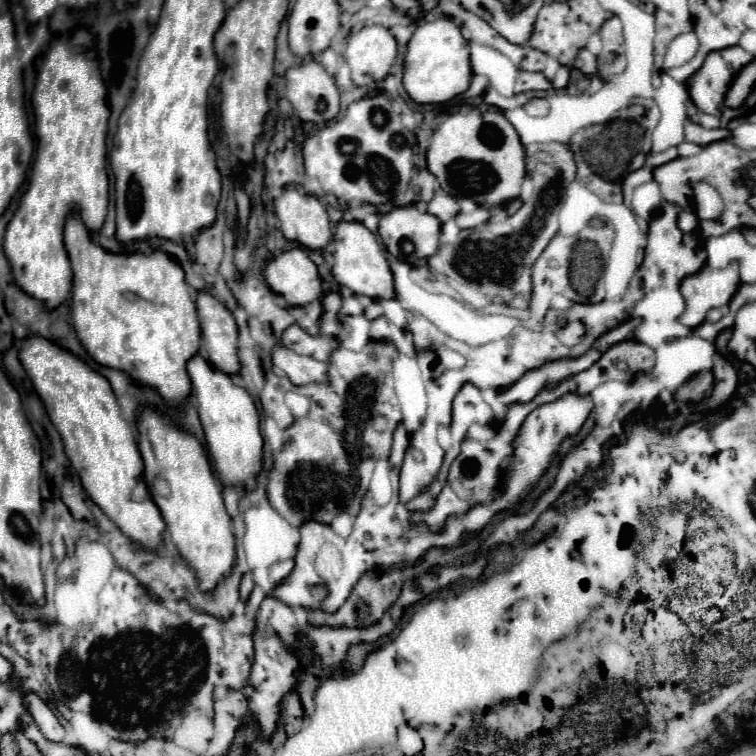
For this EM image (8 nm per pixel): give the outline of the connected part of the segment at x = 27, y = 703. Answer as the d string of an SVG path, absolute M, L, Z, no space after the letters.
M23 693L23 707L39 725L41 733L51 741L61 741L65 737L63 725L57 721L55 713L47 707L47 703L37 693Z

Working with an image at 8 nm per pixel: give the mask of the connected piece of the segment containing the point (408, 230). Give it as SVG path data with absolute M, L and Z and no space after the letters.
M415 205L407 207L397 207L389 211L387 215L381 217L379 221L379 237L383 239L387 251L395 255L397 259L411 263L411 265L421 265L425 263L431 255L437 253L439 249L439 233L441 233L441 223L435 215L431 213L419 213Z

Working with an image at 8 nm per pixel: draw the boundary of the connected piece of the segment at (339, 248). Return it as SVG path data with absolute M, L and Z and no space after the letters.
M339 221L333 227L333 275L335 279L349 287L357 295L365 295L371 299L393 299L393 273L389 269L389 261L383 255L383 245L379 243L377 235L373 235L363 223L357 221Z

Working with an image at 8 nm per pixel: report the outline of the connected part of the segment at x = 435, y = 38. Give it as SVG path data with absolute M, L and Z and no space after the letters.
M435 19L415 29L405 55L403 85L415 103L445 103L467 91L471 81L469 47L451 19Z

